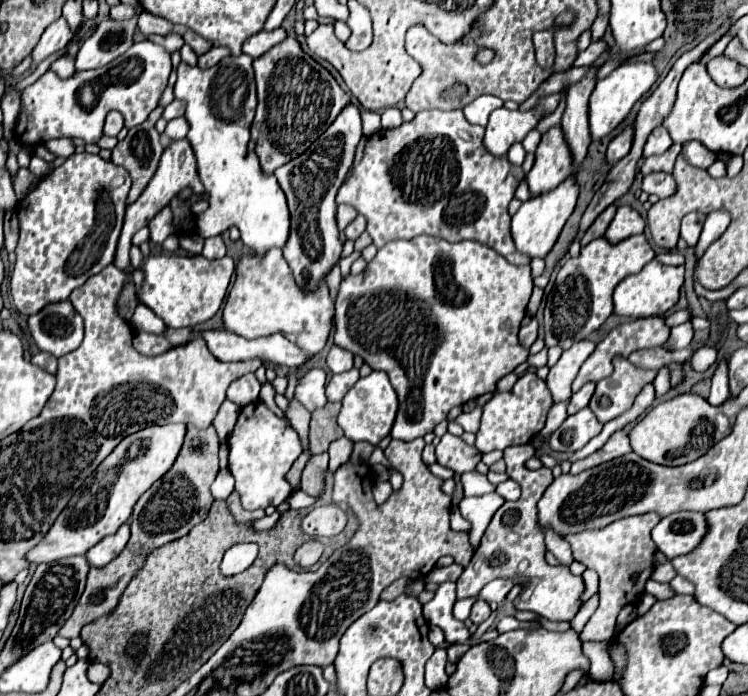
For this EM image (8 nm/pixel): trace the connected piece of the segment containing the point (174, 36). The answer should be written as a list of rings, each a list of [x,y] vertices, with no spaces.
[[[168,33],[168,35],[150,35],[148,37],[150,41],[162,45],[168,53],[174,53],[174,51],[180,51],[180,47],[184,45],[184,39],[178,35],[178,33]]]

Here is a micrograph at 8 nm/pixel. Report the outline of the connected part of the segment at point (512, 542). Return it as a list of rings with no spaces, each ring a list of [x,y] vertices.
[[[516,445],[508,447],[504,451],[504,461],[508,465],[506,473],[520,483],[522,495],[514,503],[504,503],[498,513],[494,513],[494,519],[490,521],[490,527],[486,529],[482,543],[476,551],[476,557],[468,563],[462,575],[456,581],[457,600],[464,597],[474,597],[482,591],[486,583],[498,577],[508,577],[514,583],[522,583],[522,593],[514,599],[516,609],[532,611],[548,621],[572,621],[572,617],[580,609],[580,595],[584,591],[582,577],[576,577],[570,573],[568,567],[550,567],[544,559],[546,549],[541,550],[544,542],[544,533],[538,525],[538,509],[536,503],[546,491],[546,487],[552,483],[552,471],[546,467],[540,467],[538,471],[528,471],[524,467],[524,461],[530,459],[536,453],[536,449],[528,445]]]

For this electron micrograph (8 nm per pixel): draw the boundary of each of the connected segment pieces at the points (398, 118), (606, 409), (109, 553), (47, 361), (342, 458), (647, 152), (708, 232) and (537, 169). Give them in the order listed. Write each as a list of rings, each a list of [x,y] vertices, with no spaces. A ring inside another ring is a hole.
[[[391,107],[391,111],[385,111],[381,115],[382,129],[393,129],[403,123],[401,111],[398,108]]]
[[[614,357],[612,365],[614,373],[608,379],[596,383],[596,391],[588,405],[600,423],[608,423],[610,419],[628,411],[642,387],[652,383],[658,373],[640,369],[622,357]]]
[[[124,523],[116,533],[104,537],[102,541],[98,541],[98,545],[94,545],[86,553],[88,563],[92,567],[104,567],[106,563],[110,563],[124,549],[124,545],[128,543],[128,537],[130,537],[130,525]]]
[[[42,351],[42,353],[34,355],[34,357],[32,357],[32,363],[34,363],[34,365],[38,365],[38,367],[42,367],[44,371],[48,371],[48,373],[56,375],[56,369],[58,369],[56,357],[54,357],[54,355],[50,355],[50,353],[46,353],[46,351]]]
[[[342,437],[342,439],[338,439],[338,441],[334,441],[332,445],[330,445],[330,449],[328,449],[329,454],[329,471],[336,471],[342,463],[346,463],[348,459],[350,459],[350,453],[352,453],[352,441],[350,439],[346,439],[346,437]]]
[[[660,125],[660,127],[656,127],[656,129],[648,135],[648,141],[646,141],[646,145],[644,145],[644,157],[660,155],[660,153],[664,153],[670,145],[672,145],[670,133],[666,131],[664,125]]]
[[[714,211],[714,213],[708,213],[706,215],[706,221],[704,221],[704,227],[702,227],[702,235],[700,235],[700,241],[696,245],[696,257],[702,257],[702,253],[706,251],[706,247],[716,241],[728,227],[730,223],[730,217],[726,211]]]
[[[560,125],[550,127],[536,149],[536,161],[526,181],[532,197],[558,187],[572,173],[572,153]]]

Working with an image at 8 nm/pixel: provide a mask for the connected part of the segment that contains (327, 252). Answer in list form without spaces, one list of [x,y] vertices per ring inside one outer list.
[[[348,105],[342,115],[338,115],[338,119],[322,133],[322,137],[310,145],[306,153],[274,171],[282,191],[286,193],[290,209],[290,237],[282,251],[300,287],[314,289],[340,259],[342,243],[338,239],[336,227],[336,193],[352,167],[360,139],[360,109],[356,105]]]

